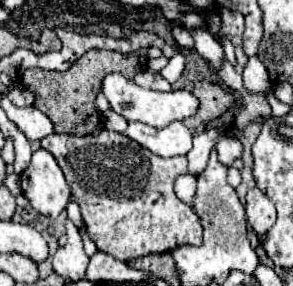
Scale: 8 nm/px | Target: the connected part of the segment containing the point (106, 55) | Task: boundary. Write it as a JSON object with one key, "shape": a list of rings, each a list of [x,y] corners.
{"shape":[[[90,50],[66,72],[50,72],[42,68],[28,68],[22,74],[22,86],[30,92],[36,92],[38,102],[34,104],[40,112],[44,112],[58,134],[74,134],[74,136],[88,136],[94,134],[100,126],[100,112],[94,106],[94,98],[100,92],[100,80],[110,72],[120,72],[126,78],[134,78],[138,72],[146,70],[148,58],[144,50],[132,54],[120,54],[112,50]]]}

